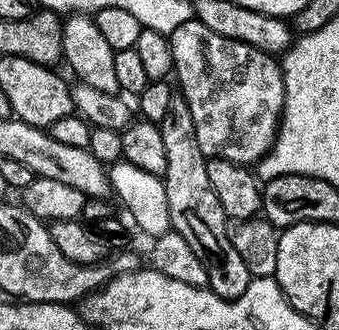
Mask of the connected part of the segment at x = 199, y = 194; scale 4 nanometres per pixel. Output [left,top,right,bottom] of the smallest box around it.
[160,97,251,302]

